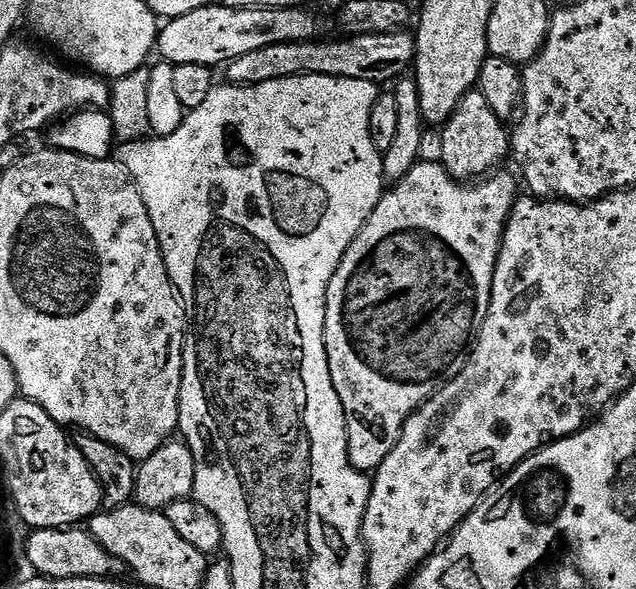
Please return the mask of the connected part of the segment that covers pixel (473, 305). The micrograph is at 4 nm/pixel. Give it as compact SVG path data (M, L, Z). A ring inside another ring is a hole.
M419 162L403 180L397 181L394 188L385 193L382 201L372 210L370 220L360 230L360 234L352 242L350 249L344 254L336 274L326 291L326 353L330 363L332 382L336 386L336 394L340 394L340 402L346 415L346 433L348 434L348 458L350 465L357 472L374 474L388 454L398 447L404 436L404 429L411 414L417 410L431 395L443 385L449 383L454 376L460 374L463 365L459 363L467 355L476 332L476 322L488 318L488 306L492 302L492 282L498 261L498 253L502 251L502 233L506 231L506 223L510 221L510 212L514 209L514 201L520 195L520 184L515 173L495 171L485 177L484 182L463 182L455 180L440 162L425 164Z

